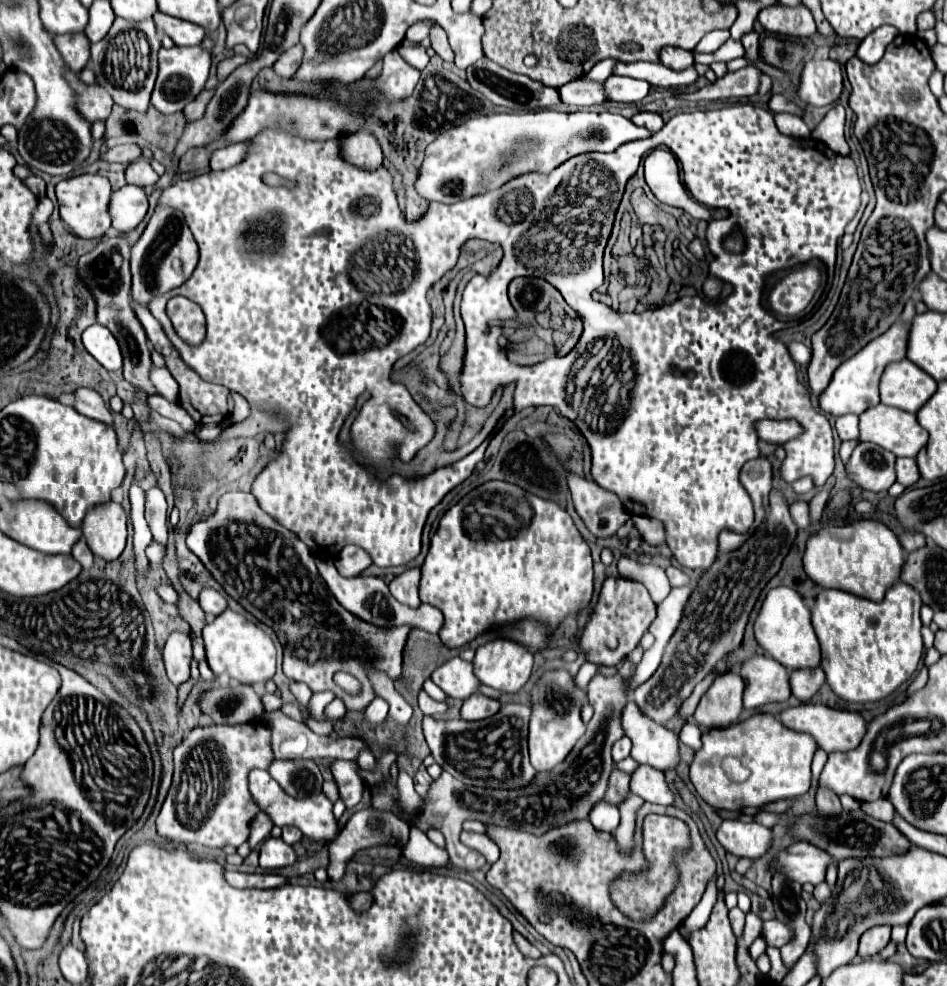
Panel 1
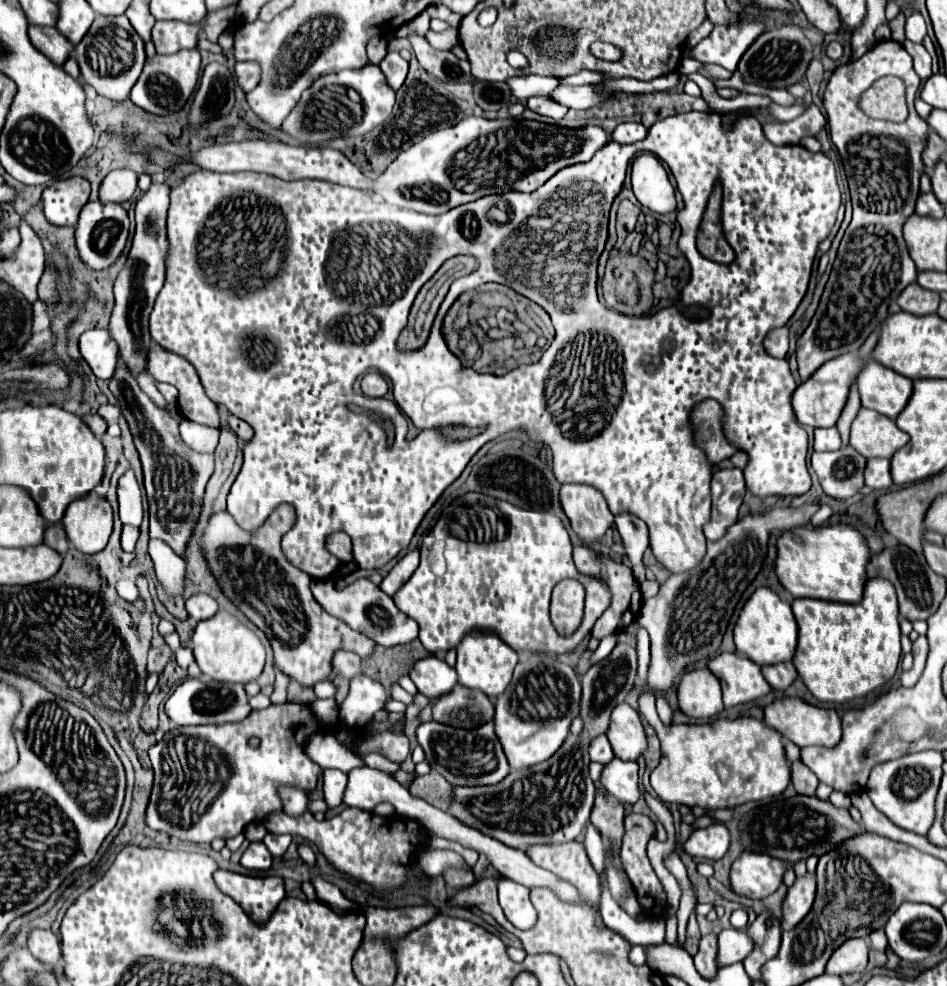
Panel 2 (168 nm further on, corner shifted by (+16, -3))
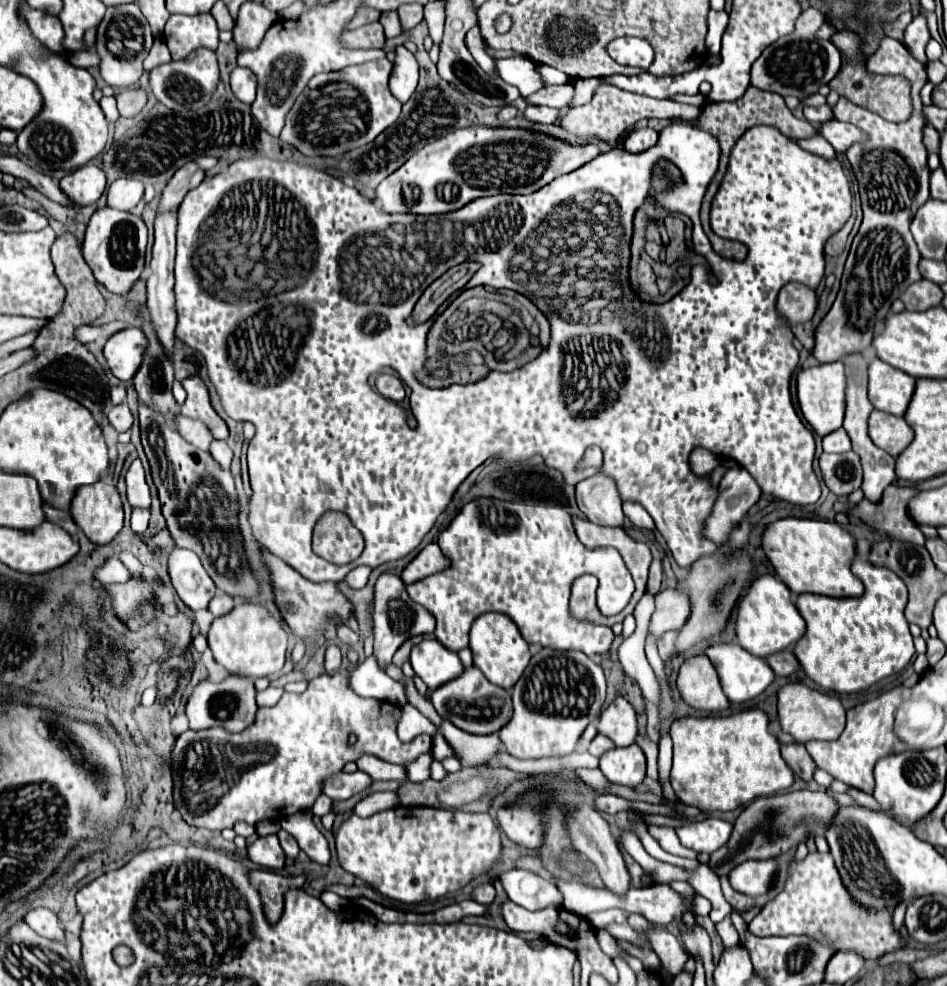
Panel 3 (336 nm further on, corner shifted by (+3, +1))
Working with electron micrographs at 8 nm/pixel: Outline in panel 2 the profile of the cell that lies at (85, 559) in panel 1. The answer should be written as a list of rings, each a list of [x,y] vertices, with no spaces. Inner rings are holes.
[[[54,523],[54,525],[48,525],[46,527],[44,543],[48,547],[52,547],[54,551],[58,551],[60,555],[64,555],[68,551],[68,539],[66,539],[66,533],[64,533],[62,523]]]

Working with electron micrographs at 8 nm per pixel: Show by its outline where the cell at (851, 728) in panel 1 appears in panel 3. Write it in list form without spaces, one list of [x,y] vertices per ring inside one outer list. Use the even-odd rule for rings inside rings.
[[[787,683],[779,689],[777,713],[779,713],[781,729],[789,733],[797,743],[807,743],[813,739],[831,741],[841,735],[841,729],[845,729],[845,709],[841,701],[835,695],[819,693],[803,683]]]

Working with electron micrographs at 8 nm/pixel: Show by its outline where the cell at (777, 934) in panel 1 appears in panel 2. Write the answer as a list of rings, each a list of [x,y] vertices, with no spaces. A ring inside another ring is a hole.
[[[724,929],[718,935],[718,963],[726,967],[736,961],[744,961],[754,951],[752,937],[746,929]]]

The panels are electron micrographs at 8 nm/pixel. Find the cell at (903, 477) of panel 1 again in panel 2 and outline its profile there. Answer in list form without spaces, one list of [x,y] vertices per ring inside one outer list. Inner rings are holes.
[[[868,459],[866,463],[866,485],[876,489],[876,491],[884,491],[892,487],[892,475],[890,475],[890,461],[888,459]]]

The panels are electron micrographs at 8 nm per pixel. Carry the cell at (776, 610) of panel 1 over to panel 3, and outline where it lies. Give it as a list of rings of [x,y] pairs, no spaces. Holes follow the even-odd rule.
[[[761,575],[757,577],[745,597],[741,597],[737,607],[737,621],[735,621],[737,643],[757,657],[767,657],[777,651],[791,649],[805,633],[805,621],[799,615],[789,587],[777,579],[775,575]]]

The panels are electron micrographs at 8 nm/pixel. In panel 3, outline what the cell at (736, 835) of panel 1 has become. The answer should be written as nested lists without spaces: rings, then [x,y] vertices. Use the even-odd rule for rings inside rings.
[[[705,819],[699,823],[691,823],[691,825],[681,825],[675,827],[677,837],[681,839],[681,843],[693,851],[703,851],[703,853],[713,853],[719,847],[723,847],[727,843],[727,839],[731,837],[733,825],[723,821],[723,819]]]

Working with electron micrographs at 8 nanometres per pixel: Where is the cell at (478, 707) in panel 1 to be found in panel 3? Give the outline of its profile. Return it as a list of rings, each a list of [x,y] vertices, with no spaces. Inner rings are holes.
[[[467,667],[457,679],[437,687],[437,691],[433,691],[429,699],[435,707],[435,711],[443,719],[447,719],[455,727],[459,727],[467,733],[475,733],[475,735],[497,733],[505,723],[509,723],[511,713],[513,713],[511,695],[505,689],[489,683],[477,667]]]

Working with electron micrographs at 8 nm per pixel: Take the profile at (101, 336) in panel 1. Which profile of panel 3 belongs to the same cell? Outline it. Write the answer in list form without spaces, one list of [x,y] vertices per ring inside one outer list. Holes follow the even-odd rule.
[[[127,327],[109,337],[105,343],[105,357],[109,361],[109,369],[121,381],[131,381],[141,367],[141,357],[145,355],[145,335],[137,327]]]

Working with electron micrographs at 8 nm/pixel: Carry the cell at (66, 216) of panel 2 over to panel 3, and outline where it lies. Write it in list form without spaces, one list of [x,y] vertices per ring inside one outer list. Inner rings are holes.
[[[85,165],[61,179],[61,189],[77,207],[95,203],[105,189],[105,173],[95,165]]]

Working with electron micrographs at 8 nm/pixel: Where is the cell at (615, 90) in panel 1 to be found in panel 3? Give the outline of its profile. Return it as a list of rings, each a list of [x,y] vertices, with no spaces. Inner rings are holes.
[[[551,85],[551,87],[543,87],[541,91],[537,91],[537,95],[525,97],[525,101],[527,105],[547,105],[547,107],[563,109],[571,101],[571,97],[573,97],[571,85]]]

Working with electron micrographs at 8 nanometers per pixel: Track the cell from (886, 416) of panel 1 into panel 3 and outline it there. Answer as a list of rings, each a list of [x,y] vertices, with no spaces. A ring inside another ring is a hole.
[[[873,411],[869,415],[867,431],[873,443],[893,457],[897,457],[915,437],[913,429],[905,423],[903,417],[895,417],[881,411]]]

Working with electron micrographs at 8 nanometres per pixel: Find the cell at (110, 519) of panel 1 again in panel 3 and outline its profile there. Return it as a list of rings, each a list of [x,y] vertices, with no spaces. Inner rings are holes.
[[[97,481],[89,487],[79,487],[69,511],[71,511],[73,521],[97,545],[109,543],[123,527],[123,505],[121,505],[121,497],[119,497],[119,491],[115,489],[115,485],[105,485],[105,483]]]

